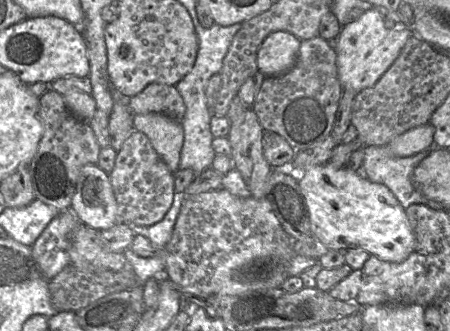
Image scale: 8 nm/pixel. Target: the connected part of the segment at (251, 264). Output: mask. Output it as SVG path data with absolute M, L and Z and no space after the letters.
M220 188L187 196L183 201L172 237L165 247L165 271L168 279L181 287L195 287L204 294L234 296L260 289L280 288L288 278L287 267L294 255L296 254L293 249L293 239L283 230L272 210L270 202L266 198L256 199L252 196L247 198L237 197L230 194L227 190Z

